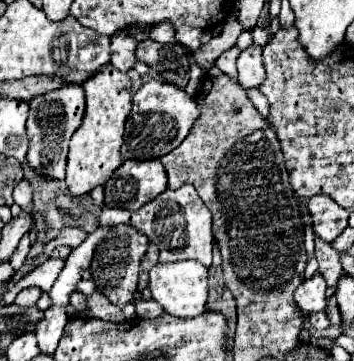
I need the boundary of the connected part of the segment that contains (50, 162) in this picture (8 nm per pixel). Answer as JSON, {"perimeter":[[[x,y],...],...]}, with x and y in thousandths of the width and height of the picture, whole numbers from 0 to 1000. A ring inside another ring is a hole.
{"perimeter":[[[186,235],[175,247],[141,252],[85,280],[85,319],[73,341],[79,385],[85,385],[73,452],[85,468],[96,468],[107,485],[136,496],[186,490],[186,435],[192,435],[198,380],[232,341],[237,302],[243,302],[243,274],[237,274],[237,247],[226,235]]]}

